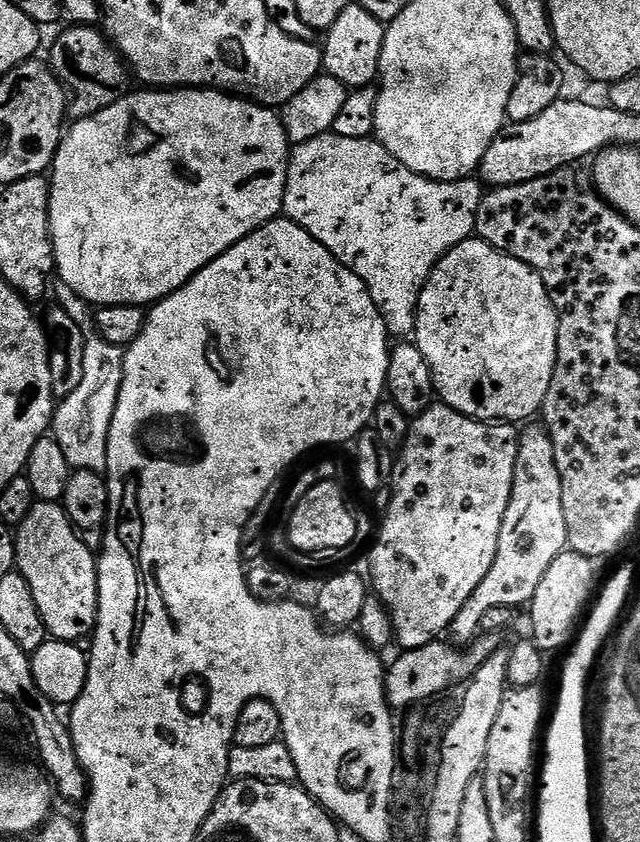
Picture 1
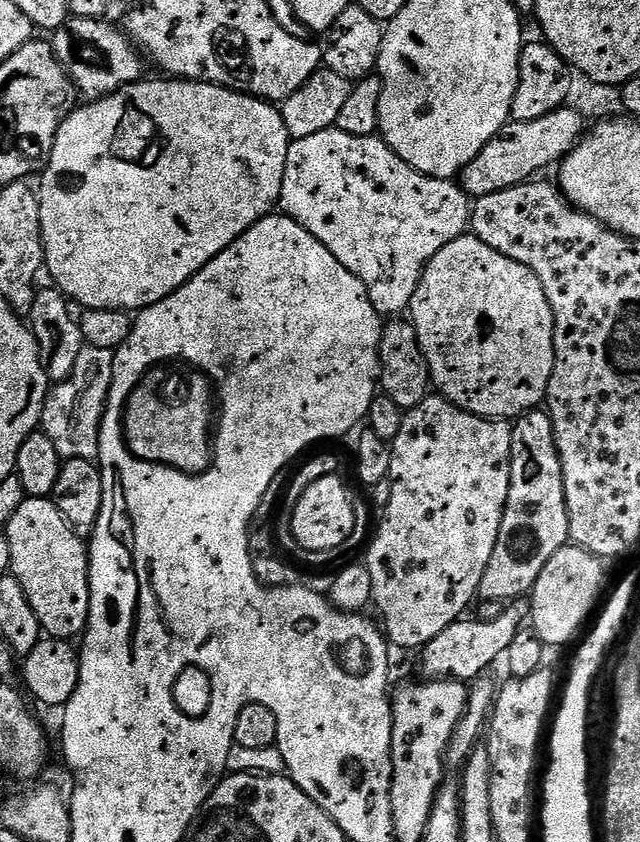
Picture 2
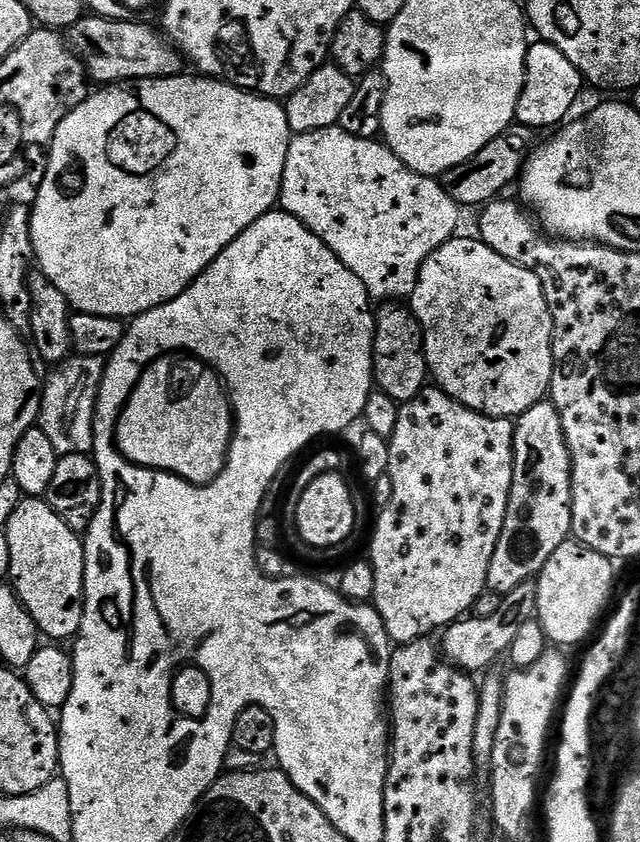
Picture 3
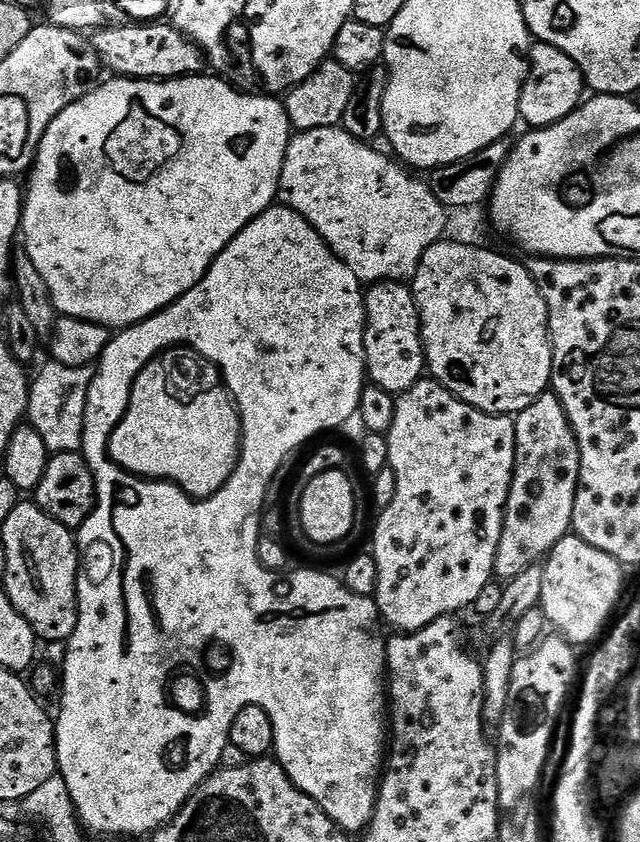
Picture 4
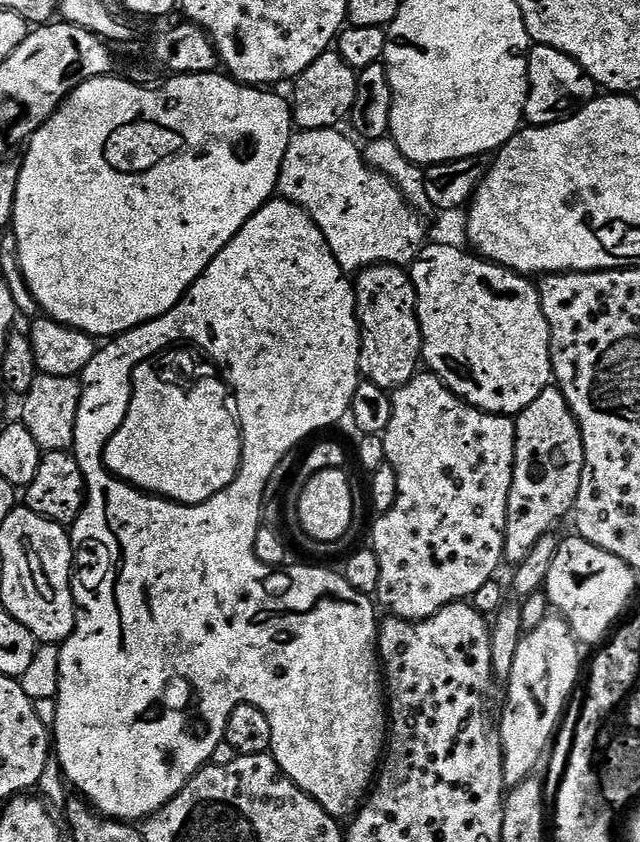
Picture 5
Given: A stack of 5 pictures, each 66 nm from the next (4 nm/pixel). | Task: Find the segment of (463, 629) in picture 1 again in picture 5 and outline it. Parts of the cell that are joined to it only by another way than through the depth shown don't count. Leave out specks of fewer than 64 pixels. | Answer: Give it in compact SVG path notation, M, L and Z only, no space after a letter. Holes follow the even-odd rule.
M550 386L526 406L515 417L516 421L516 465L512 467L512 485L508 499L508 525L504 535L504 560L515 566L538 546L542 537L549 535L552 528L564 515L571 513L576 507L578 486L582 482L582 466L584 465L584 447L582 434L566 398L560 389Z

